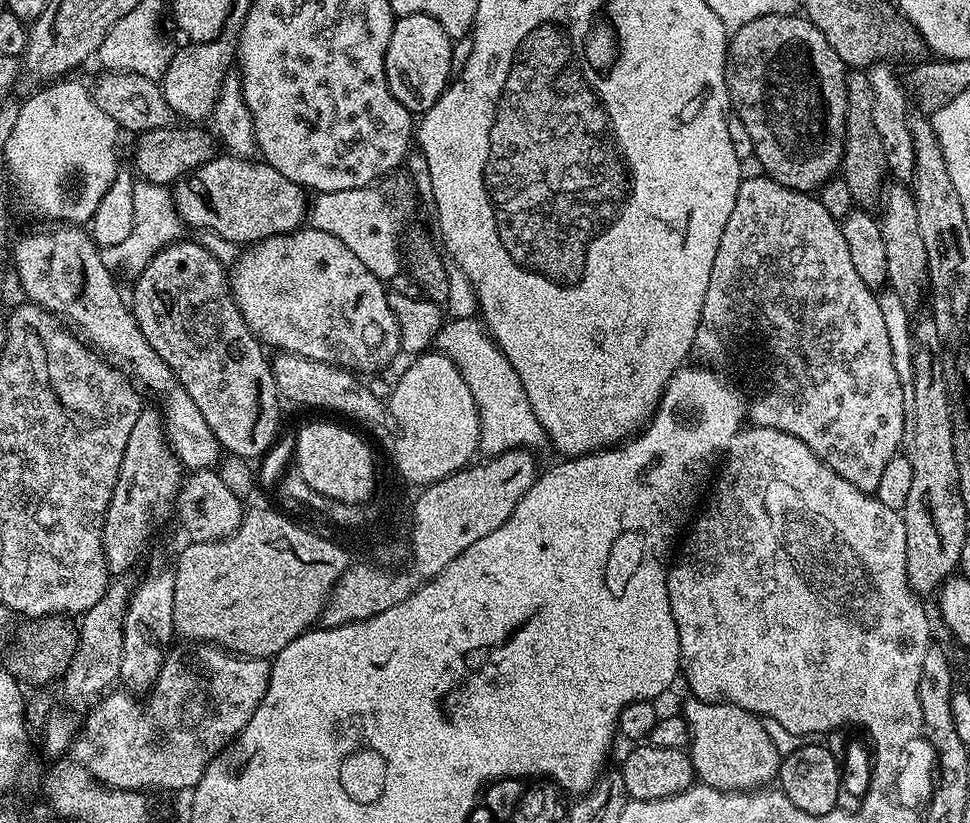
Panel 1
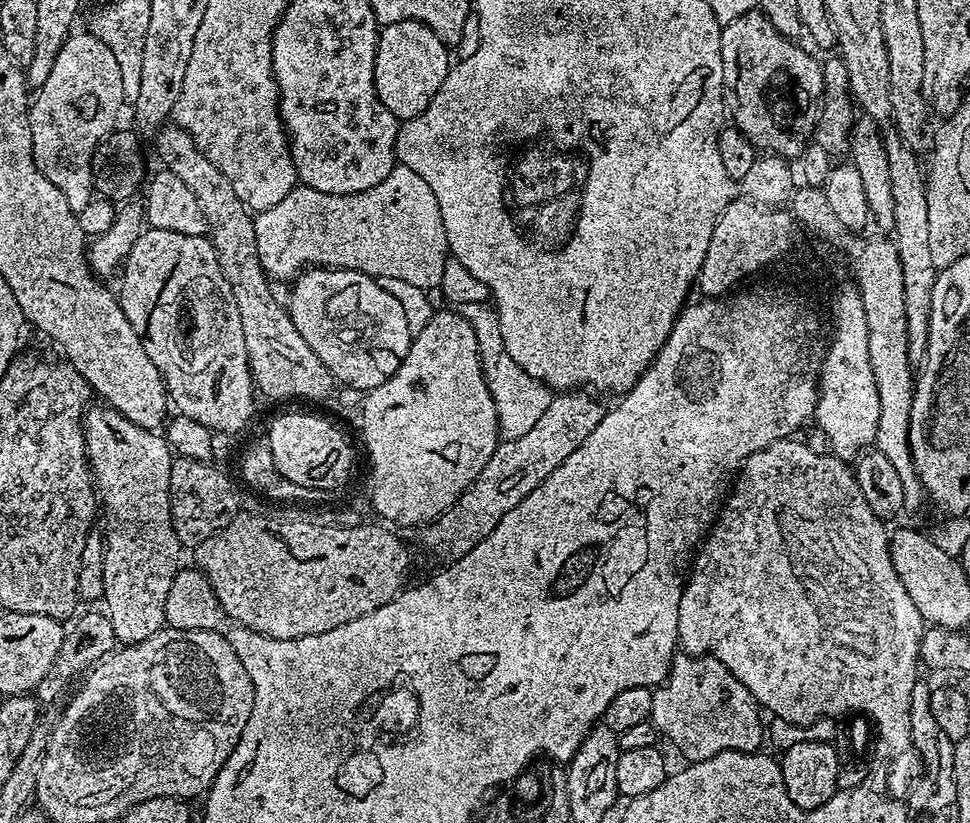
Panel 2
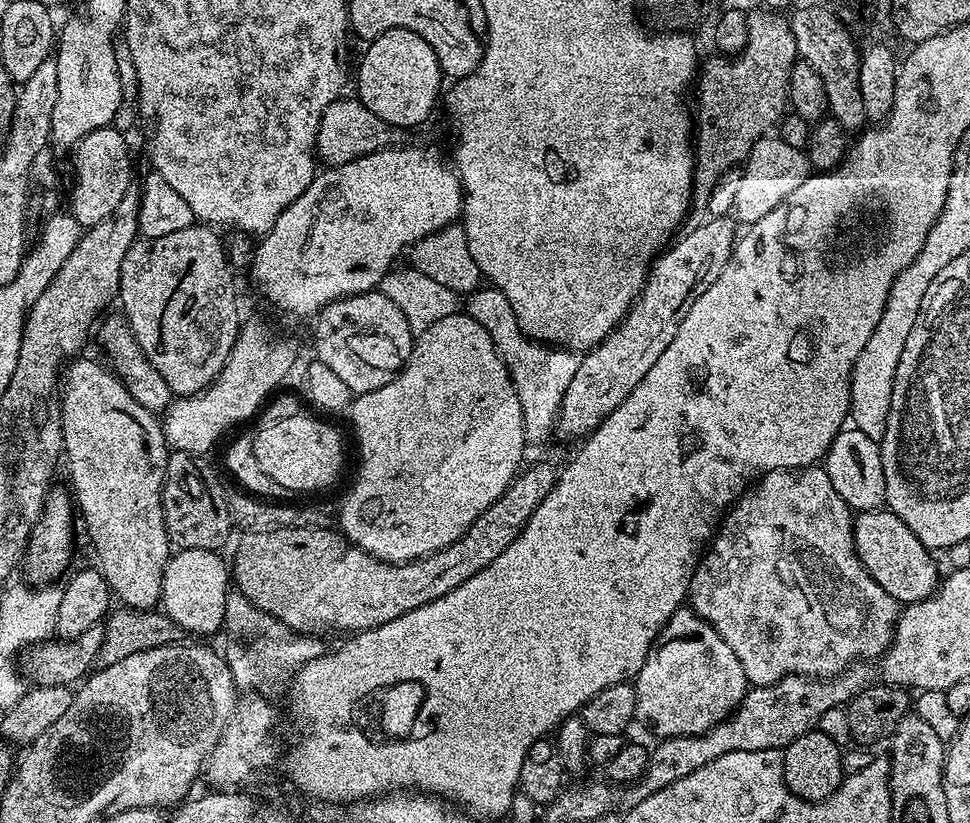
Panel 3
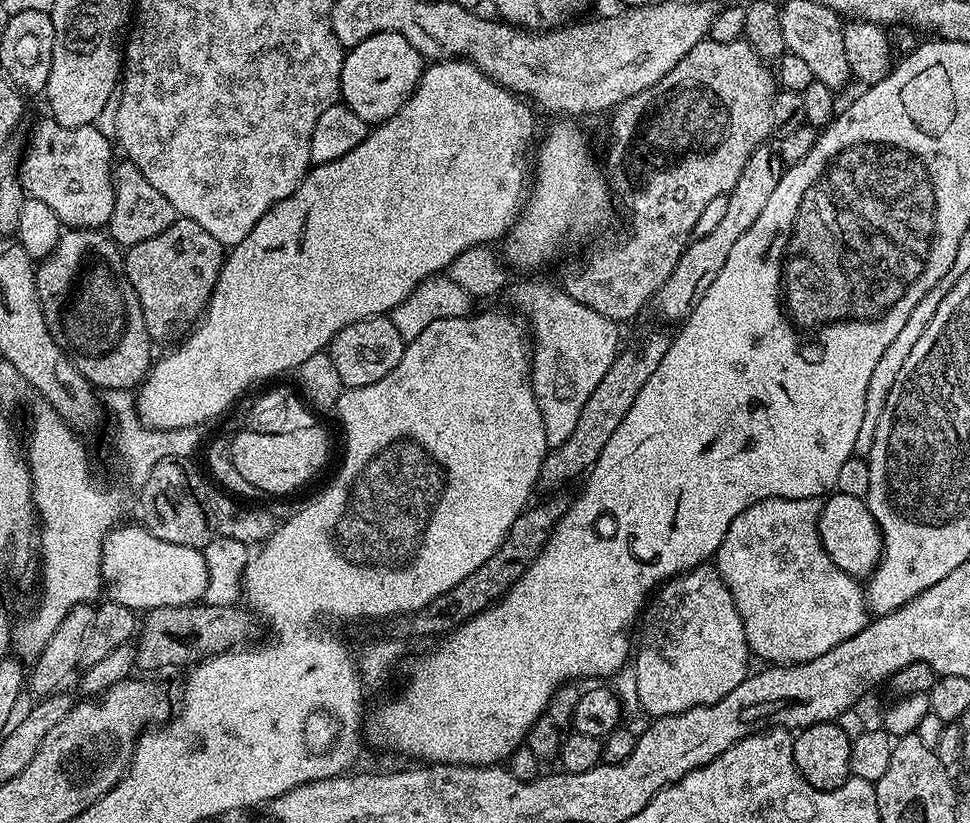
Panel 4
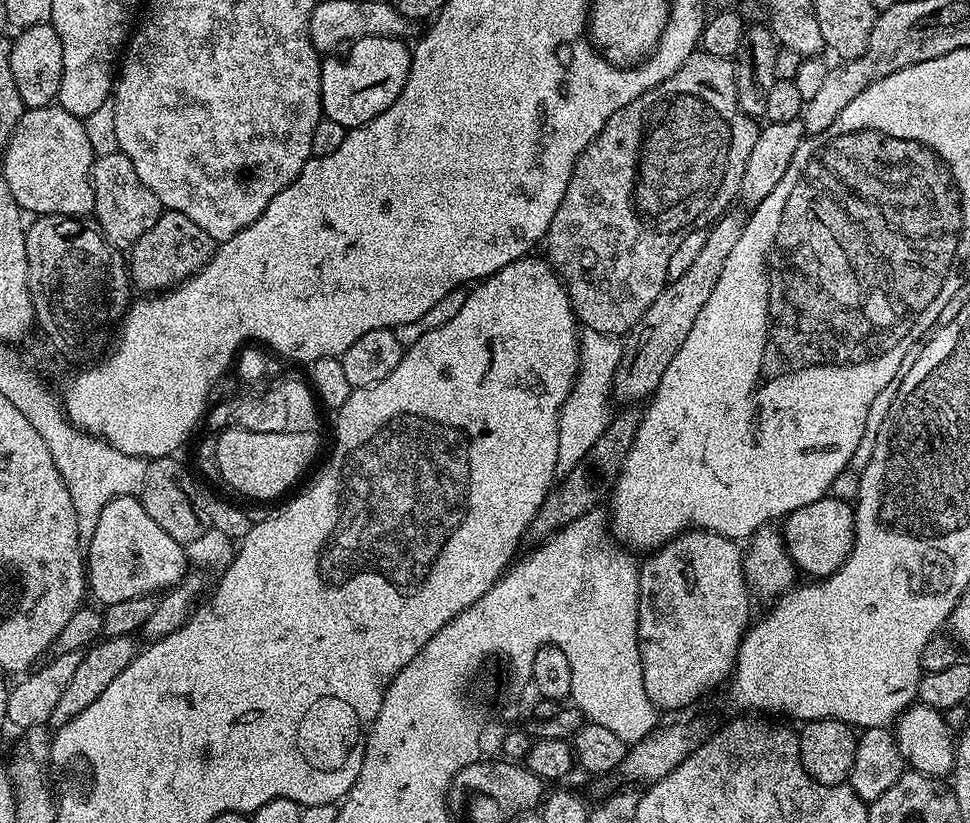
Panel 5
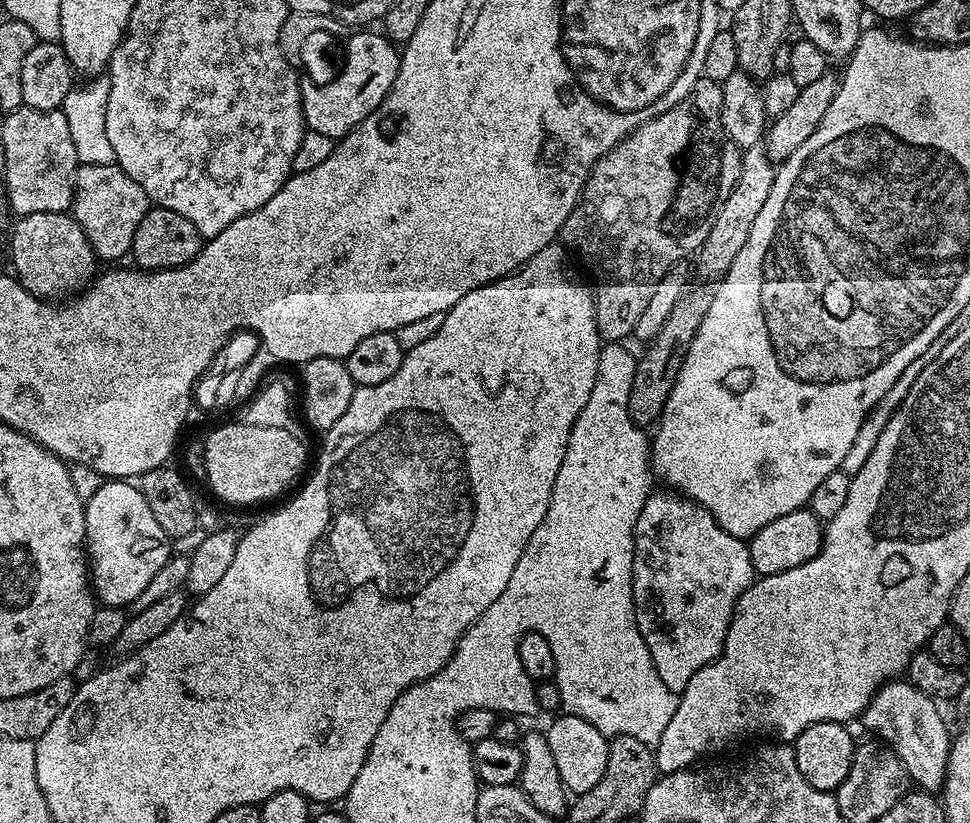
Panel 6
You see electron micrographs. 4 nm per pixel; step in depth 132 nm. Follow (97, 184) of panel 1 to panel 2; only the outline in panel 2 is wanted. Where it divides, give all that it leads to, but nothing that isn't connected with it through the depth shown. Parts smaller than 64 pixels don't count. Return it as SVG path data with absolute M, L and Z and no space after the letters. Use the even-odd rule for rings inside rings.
M91 31L79 32L69 36L62 46L50 78L35 93L28 109L34 162L66 194L66 202L77 214L94 199L92 159L100 143L117 127L120 107L126 104L122 70L110 54L110 46Z

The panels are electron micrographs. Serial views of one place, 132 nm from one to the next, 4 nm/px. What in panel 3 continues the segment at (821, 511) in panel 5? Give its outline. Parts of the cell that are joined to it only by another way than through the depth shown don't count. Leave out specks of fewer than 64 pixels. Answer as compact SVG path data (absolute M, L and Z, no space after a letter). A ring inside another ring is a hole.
M887 510L859 513L852 522L852 537L862 566L868 571L870 578L874 578L874 582L878 582L878 586L882 586L882 590L886 590L886 594L896 600L897 605L917 604L935 593L938 587L936 560L932 557L935 555L925 544L918 542L918 534L914 534L914 530L910 530L910 526L902 522L902 518Z

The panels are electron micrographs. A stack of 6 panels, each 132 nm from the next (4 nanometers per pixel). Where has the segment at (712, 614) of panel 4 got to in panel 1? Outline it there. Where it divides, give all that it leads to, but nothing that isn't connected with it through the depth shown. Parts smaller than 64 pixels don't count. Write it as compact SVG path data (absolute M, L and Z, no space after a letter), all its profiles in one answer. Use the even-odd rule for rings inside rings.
M688 698L682 715L688 728L686 751L699 783L725 790L751 790L771 785L777 779L782 757L770 742L763 719L755 712L737 704Z

